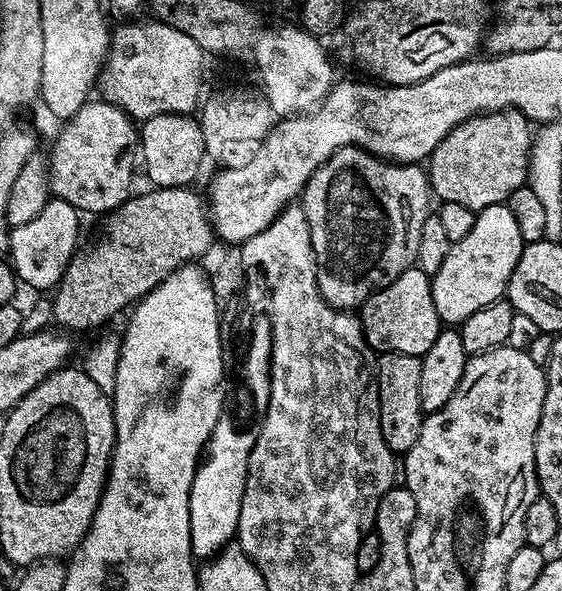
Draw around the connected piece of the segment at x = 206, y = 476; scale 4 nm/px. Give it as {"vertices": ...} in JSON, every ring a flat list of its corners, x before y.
{"vertices":[[220,417,208,437,189,489,191,554,199,561,215,558,236,538,239,530,241,497,245,497,245,477,249,469,249,453,255,444,256,428,235,427,234,421,227,418]]}

